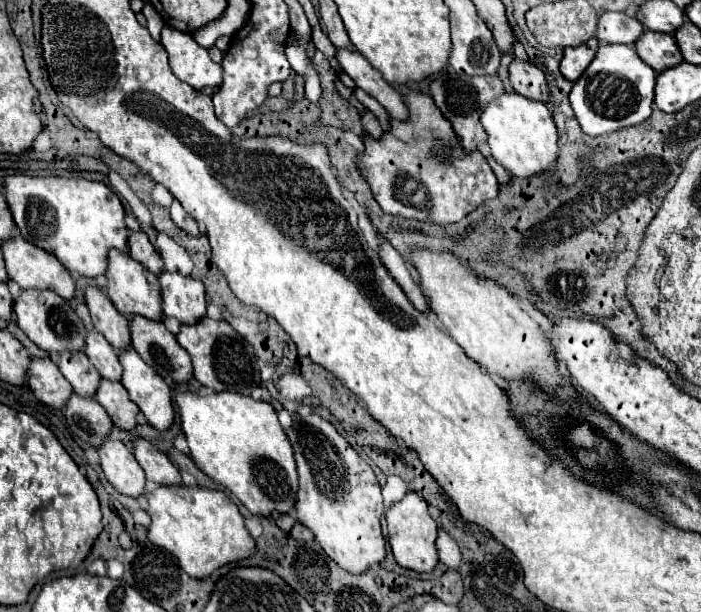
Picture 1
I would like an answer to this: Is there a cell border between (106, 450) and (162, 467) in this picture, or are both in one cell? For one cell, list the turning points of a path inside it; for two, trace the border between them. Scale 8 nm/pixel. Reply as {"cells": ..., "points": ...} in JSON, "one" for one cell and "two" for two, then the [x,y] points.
{"cells":"two","points":[[130,447],[133,452],[133,455],[135,456],[135,459],[137,459],[137,463],[143,468],[143,471],[145,472],[146,482],[148,484]]}

